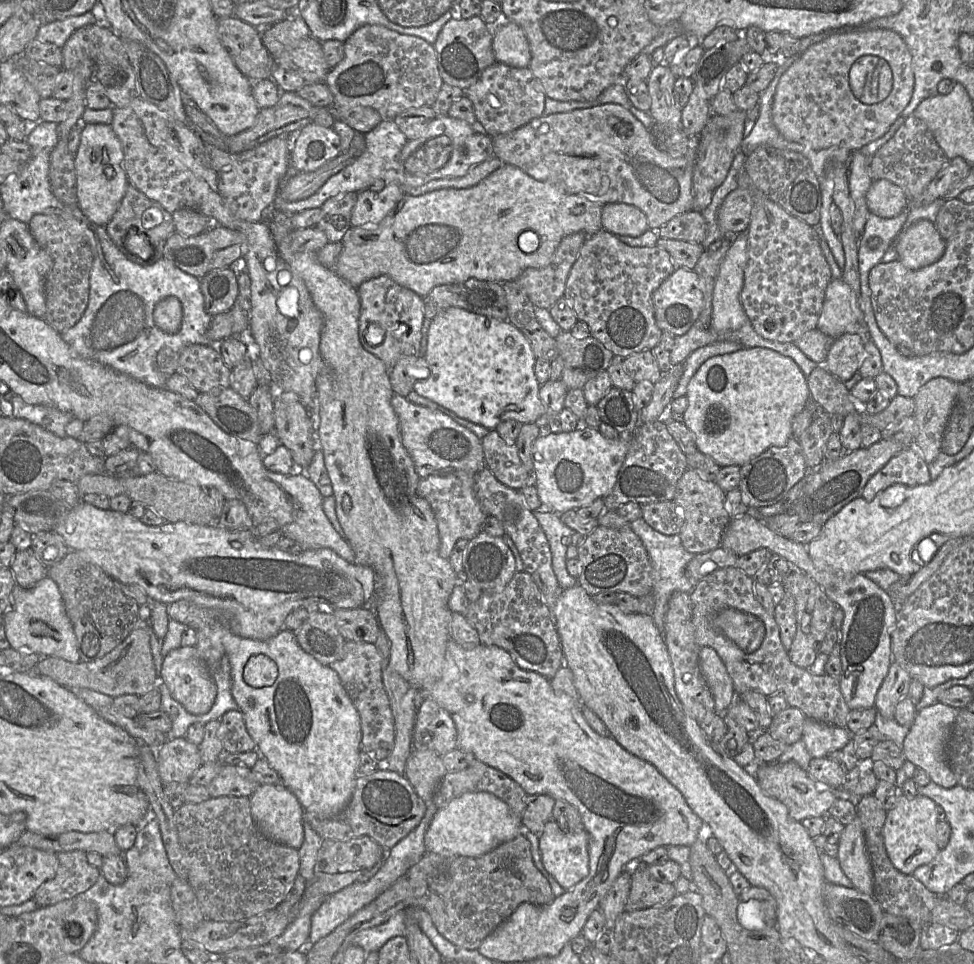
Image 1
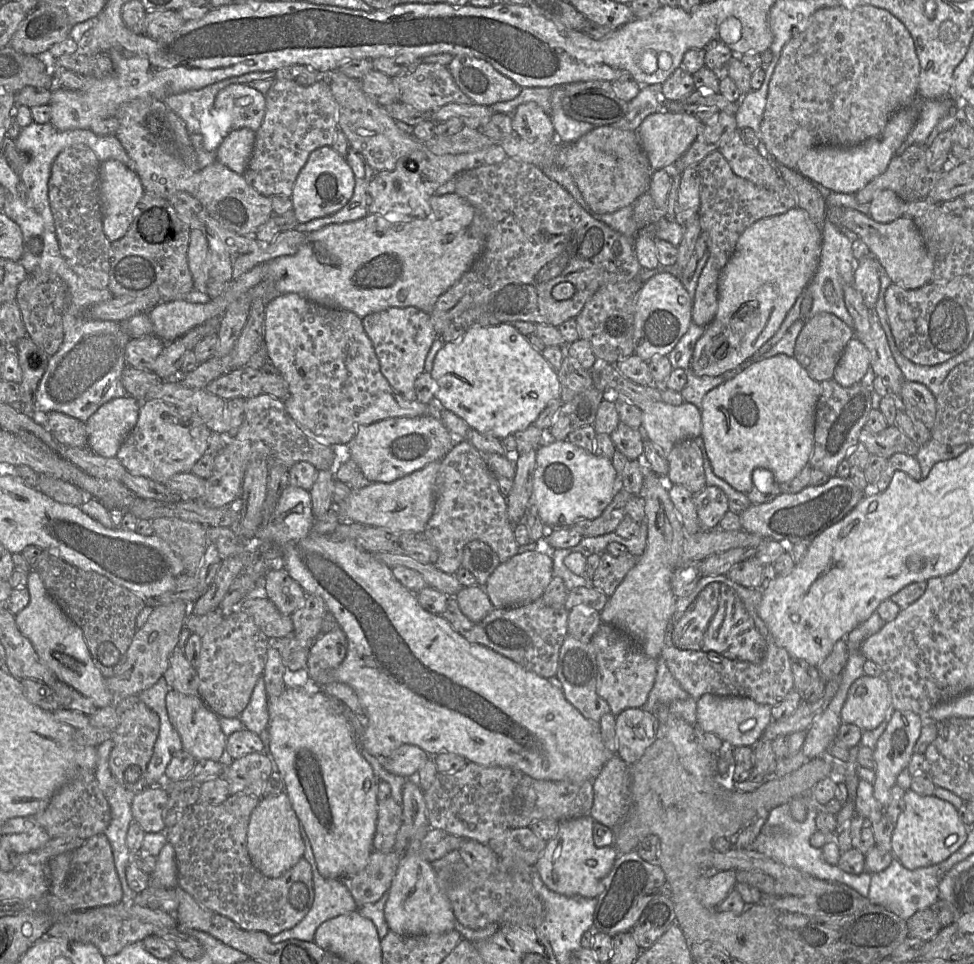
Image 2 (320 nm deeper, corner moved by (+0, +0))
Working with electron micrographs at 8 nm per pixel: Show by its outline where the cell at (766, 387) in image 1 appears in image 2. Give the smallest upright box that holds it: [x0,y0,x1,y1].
[702,354,822,494]

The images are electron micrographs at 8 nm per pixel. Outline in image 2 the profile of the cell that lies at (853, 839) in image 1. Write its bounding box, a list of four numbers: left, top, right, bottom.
[874,710,927,807]

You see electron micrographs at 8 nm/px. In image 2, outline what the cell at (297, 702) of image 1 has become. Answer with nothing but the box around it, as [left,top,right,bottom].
[268,686,380,880]

